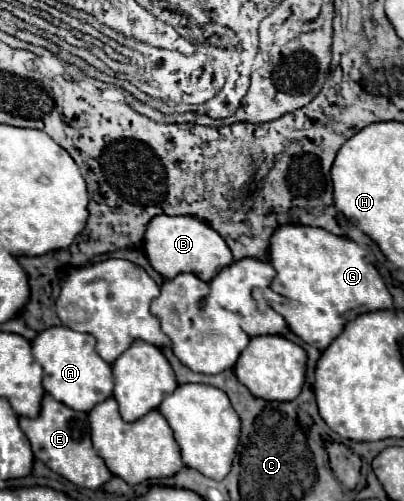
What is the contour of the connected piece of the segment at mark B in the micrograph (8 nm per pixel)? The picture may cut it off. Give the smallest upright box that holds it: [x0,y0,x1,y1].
[144,215,234,283]

